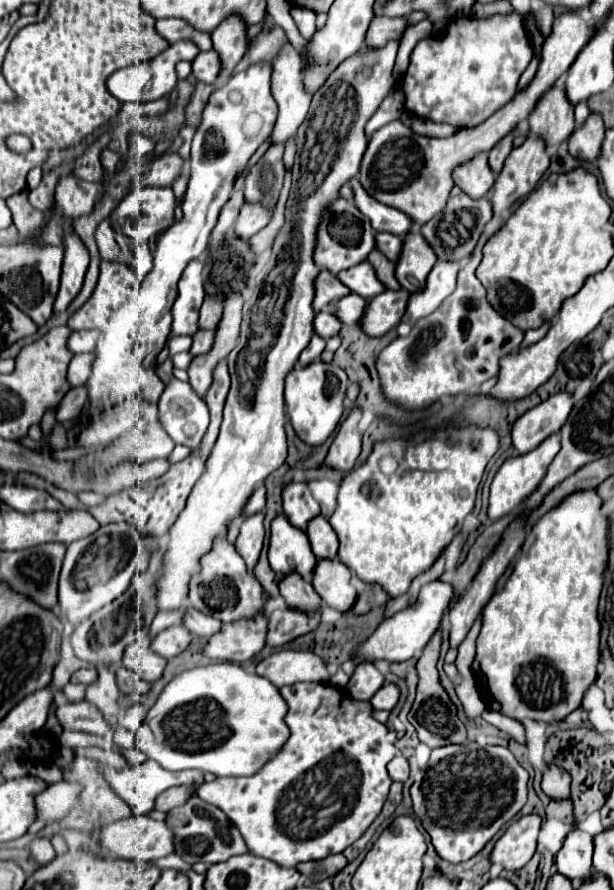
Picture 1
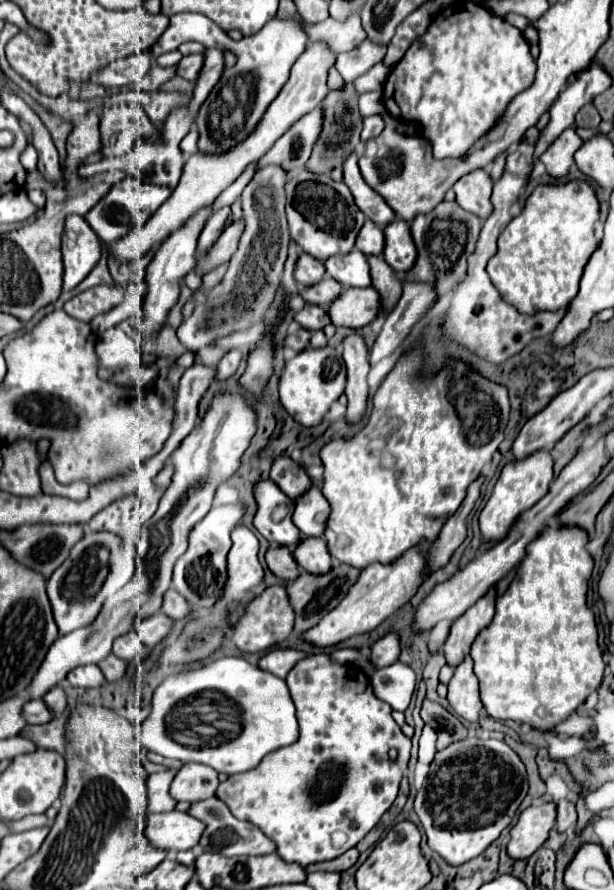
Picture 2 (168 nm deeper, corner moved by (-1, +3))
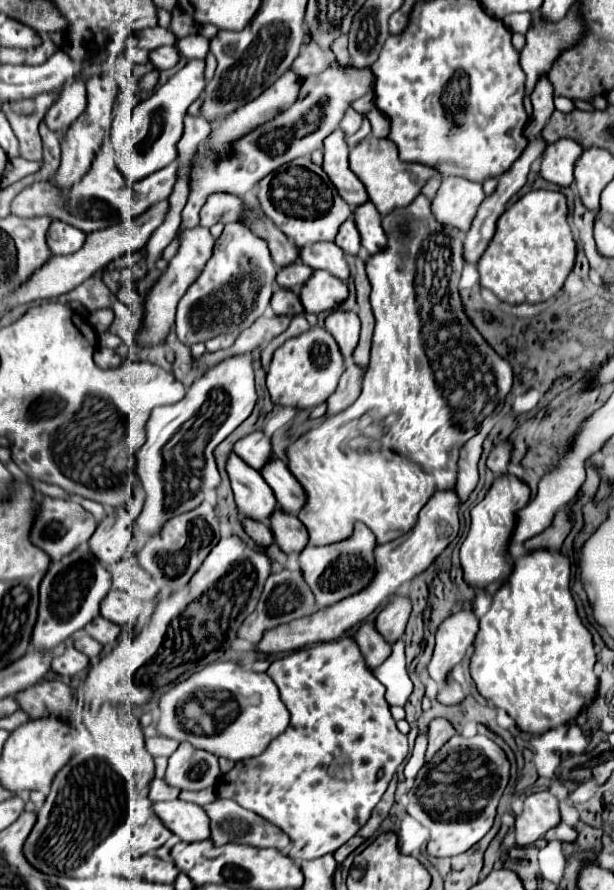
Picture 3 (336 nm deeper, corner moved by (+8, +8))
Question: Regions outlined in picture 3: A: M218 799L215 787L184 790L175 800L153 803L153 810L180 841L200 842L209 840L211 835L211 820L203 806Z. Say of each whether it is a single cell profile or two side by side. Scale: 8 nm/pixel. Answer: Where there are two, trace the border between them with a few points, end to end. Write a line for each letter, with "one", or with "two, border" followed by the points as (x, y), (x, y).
A: two, border (178, 798), (193, 801), (202, 807)

